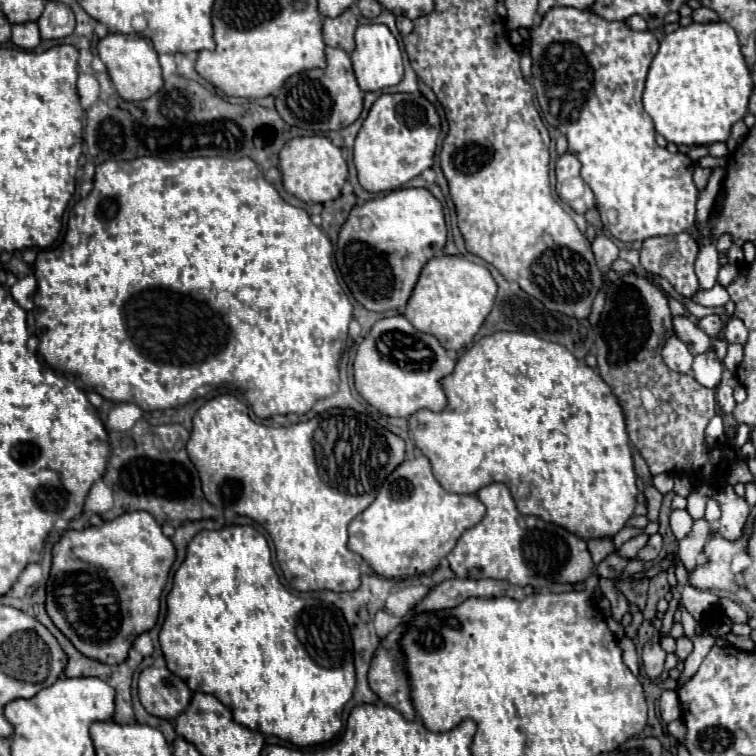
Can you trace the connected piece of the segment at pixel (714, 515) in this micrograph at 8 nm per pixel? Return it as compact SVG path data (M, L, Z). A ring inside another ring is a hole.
M710 497L707 501L704 518L708 522L716 522L720 518L720 504L716 504L716 500Z

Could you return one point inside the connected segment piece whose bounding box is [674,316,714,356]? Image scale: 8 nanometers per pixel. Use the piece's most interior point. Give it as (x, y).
(698, 343)

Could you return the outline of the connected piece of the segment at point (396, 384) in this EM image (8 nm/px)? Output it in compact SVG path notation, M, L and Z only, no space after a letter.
M404 316L384 318L372 326L372 330L366 334L362 344L358 346L358 352L354 358L354 384L358 394L378 412L394 418L410 418L414 412L422 408L432 412L442 412L446 408L448 398L444 396L442 380L444 376L450 376L454 372L454 366L456 362L448 356L448 352L442 348L436 336L416 330Z

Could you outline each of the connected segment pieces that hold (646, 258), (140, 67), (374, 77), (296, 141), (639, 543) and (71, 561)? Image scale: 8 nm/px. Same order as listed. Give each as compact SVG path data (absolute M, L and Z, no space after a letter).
M680 232L674 236L662 236L662 238L648 238L644 240L644 246L640 250L640 264L648 274L666 278L680 296L692 298L700 288L696 274L694 274L694 262L696 262L698 252L700 252L698 242L688 232Z
M108 34L98 46L98 56L108 68L108 76L116 88L116 92L124 100L146 100L154 96L162 88L162 68L158 64L158 54L152 42L140 34Z
M366 24L358 26L356 30L356 48L352 52L352 66L358 80L358 86L364 92L376 92L388 86L396 86L404 76L404 64L402 64L402 52L398 46L398 40L384 24Z
M298 136L284 144L280 150L280 172L284 188L306 204L324 204L336 200L342 194L342 186L348 178L348 164L342 150L332 144L326 136Z
M638 534L638 536L634 536L634 538L630 538L618 552L620 552L620 556L624 556L624 558L628 558L628 560L632 560L634 556L636 556L636 552L646 544L646 540L648 540L648 534Z
M126 512L110 522L104 522L102 526L90 526L90 528L84 528L84 530L68 530L52 548L52 554L54 554L54 562L52 562L52 572L50 572L50 578L48 578L48 596L46 596L46 610L48 610L48 616L52 618L52 622L56 624L56 628L60 632L64 632L64 636L68 636L68 640L88 658L92 660L100 660L104 664L122 664L126 658L128 658L128 650L132 648L132 642L142 634L142 632L148 632L154 628L154 624L158 622L158 612L160 612L160 596L162 596L162 590L166 586L166 580L168 580L168 574L170 574L170 568L176 560L176 548L172 544L170 538L166 538L162 534L162 528L160 524L154 520L154 516L150 512Z

